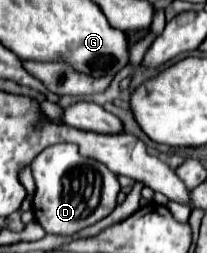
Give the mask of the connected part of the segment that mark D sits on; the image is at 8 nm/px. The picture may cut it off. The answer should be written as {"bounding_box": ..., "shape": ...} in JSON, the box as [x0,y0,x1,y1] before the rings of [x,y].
{"bounding_box":[31,143,121,233],"shape":[[[73,143],[47,147],[47,151],[41,151],[41,155],[33,159],[31,169],[37,183],[33,213],[47,233],[77,233],[79,229],[107,217],[117,205],[117,195],[121,191],[117,175],[111,173],[103,163],[91,157],[83,157],[79,153],[79,147],[75,147]]]}

